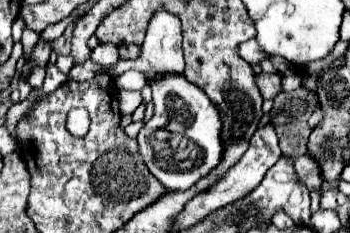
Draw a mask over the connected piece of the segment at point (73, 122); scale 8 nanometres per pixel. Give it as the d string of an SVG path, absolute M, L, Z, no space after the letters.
M71 110L67 118L67 128L75 136L83 136L89 130L89 114L85 110Z

